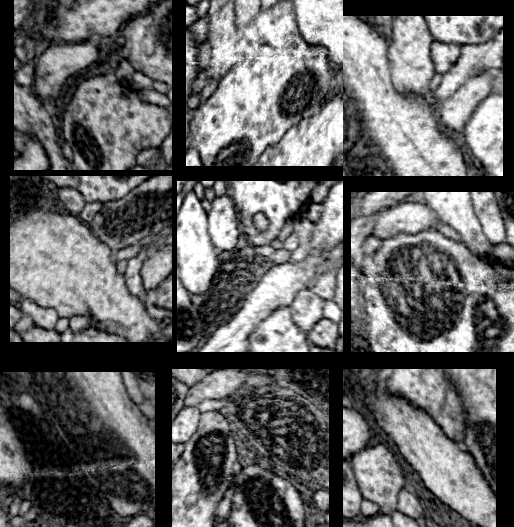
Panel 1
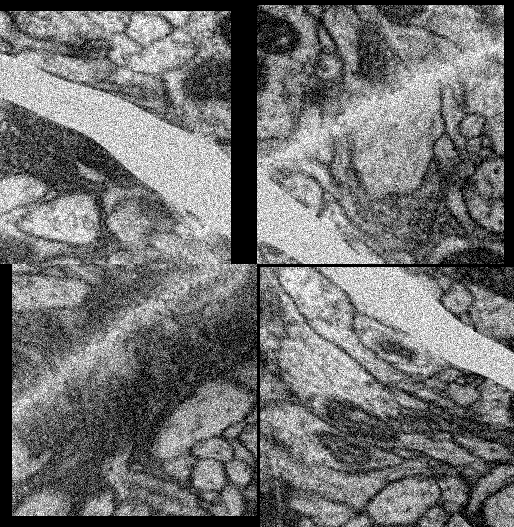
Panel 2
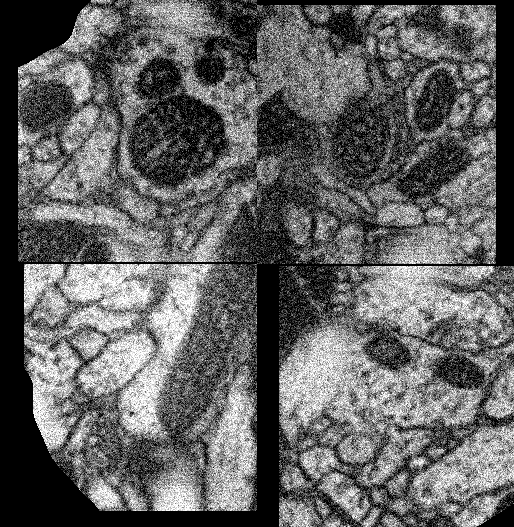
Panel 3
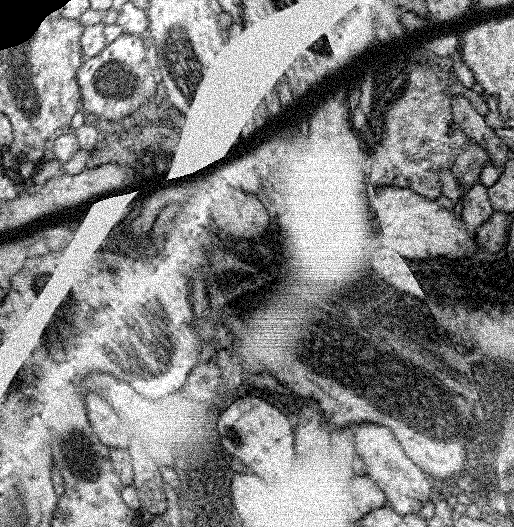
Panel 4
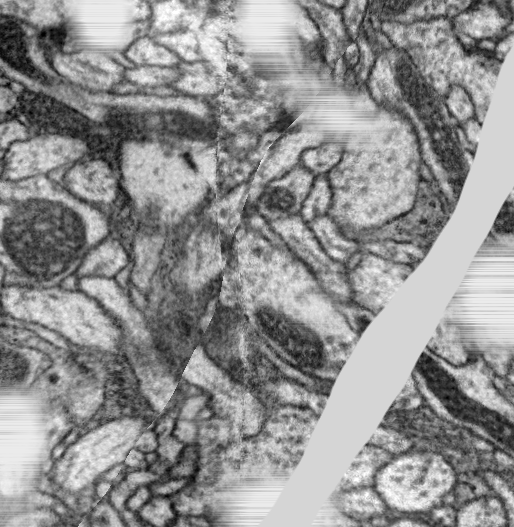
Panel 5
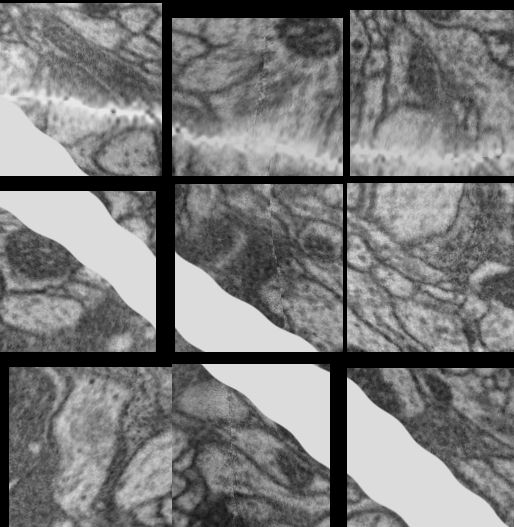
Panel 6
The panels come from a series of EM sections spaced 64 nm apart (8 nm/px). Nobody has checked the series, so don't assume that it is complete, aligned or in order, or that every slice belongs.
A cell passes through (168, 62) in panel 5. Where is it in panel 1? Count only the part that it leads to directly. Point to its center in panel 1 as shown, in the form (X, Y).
(483, 204)

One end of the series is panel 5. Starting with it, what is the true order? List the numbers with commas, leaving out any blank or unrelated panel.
5, 6, 2, 4, 3, 1

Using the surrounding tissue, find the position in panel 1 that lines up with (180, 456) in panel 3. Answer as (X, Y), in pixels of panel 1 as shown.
(469, 420)

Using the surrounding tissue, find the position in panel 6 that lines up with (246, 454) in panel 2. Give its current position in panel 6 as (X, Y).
(196, 483)

